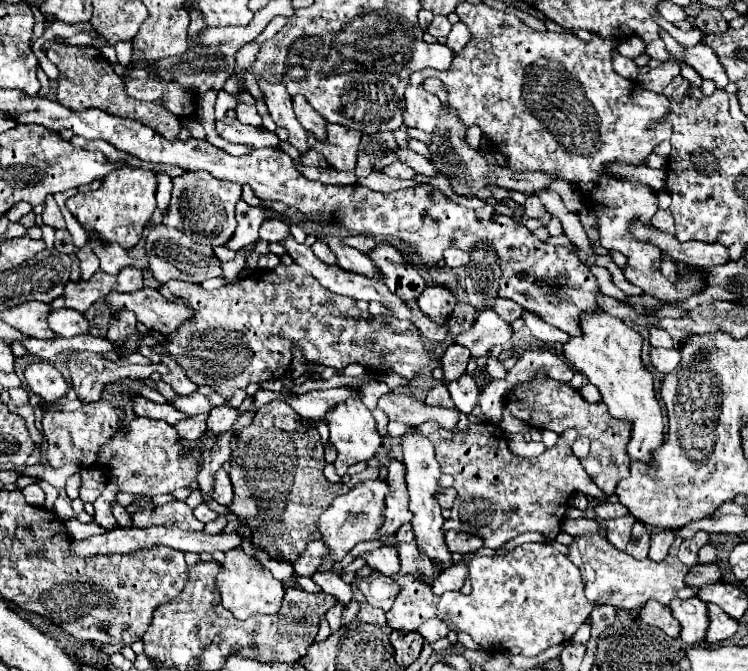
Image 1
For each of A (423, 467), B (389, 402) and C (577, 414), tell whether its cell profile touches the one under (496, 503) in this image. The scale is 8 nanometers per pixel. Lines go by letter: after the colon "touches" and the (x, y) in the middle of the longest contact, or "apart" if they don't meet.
A: touches (432, 446)
B: touches (436, 422)
C: touches (591, 478)

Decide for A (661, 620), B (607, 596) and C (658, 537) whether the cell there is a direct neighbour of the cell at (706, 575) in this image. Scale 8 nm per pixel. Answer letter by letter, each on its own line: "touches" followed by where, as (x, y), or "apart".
A: apart
B: touches (686, 583)
C: apart

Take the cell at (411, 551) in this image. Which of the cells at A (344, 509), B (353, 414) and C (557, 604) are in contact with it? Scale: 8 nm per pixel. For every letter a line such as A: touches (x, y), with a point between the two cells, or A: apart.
A: apart
B: apart
C: apart

